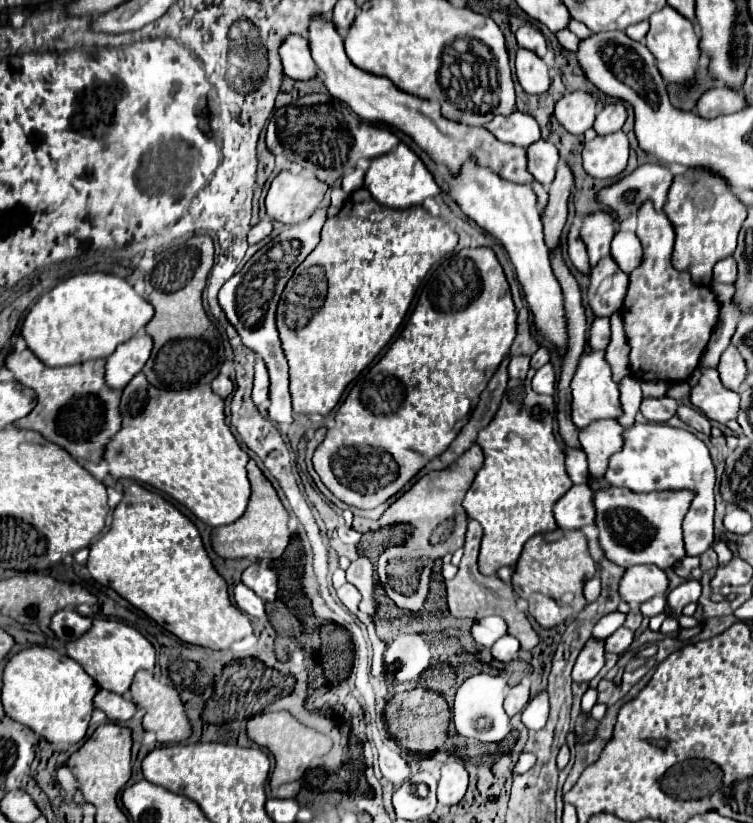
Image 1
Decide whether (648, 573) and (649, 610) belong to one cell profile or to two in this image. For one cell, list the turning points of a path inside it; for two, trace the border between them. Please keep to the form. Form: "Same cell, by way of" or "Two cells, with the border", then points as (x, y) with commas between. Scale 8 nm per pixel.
Two cells, with the border (639, 607), (641, 604), (644, 604), (645, 602), (651, 600), (656, 596), (666, 595)

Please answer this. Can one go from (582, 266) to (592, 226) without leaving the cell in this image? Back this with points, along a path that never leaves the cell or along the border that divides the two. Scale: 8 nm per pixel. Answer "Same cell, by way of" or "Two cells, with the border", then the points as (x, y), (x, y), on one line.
Two cells, with the border (579, 224), (580, 237), (581, 240), (583, 240), (583, 242), (585, 243), (587, 249), (587, 256), (590, 264), (590, 269)

